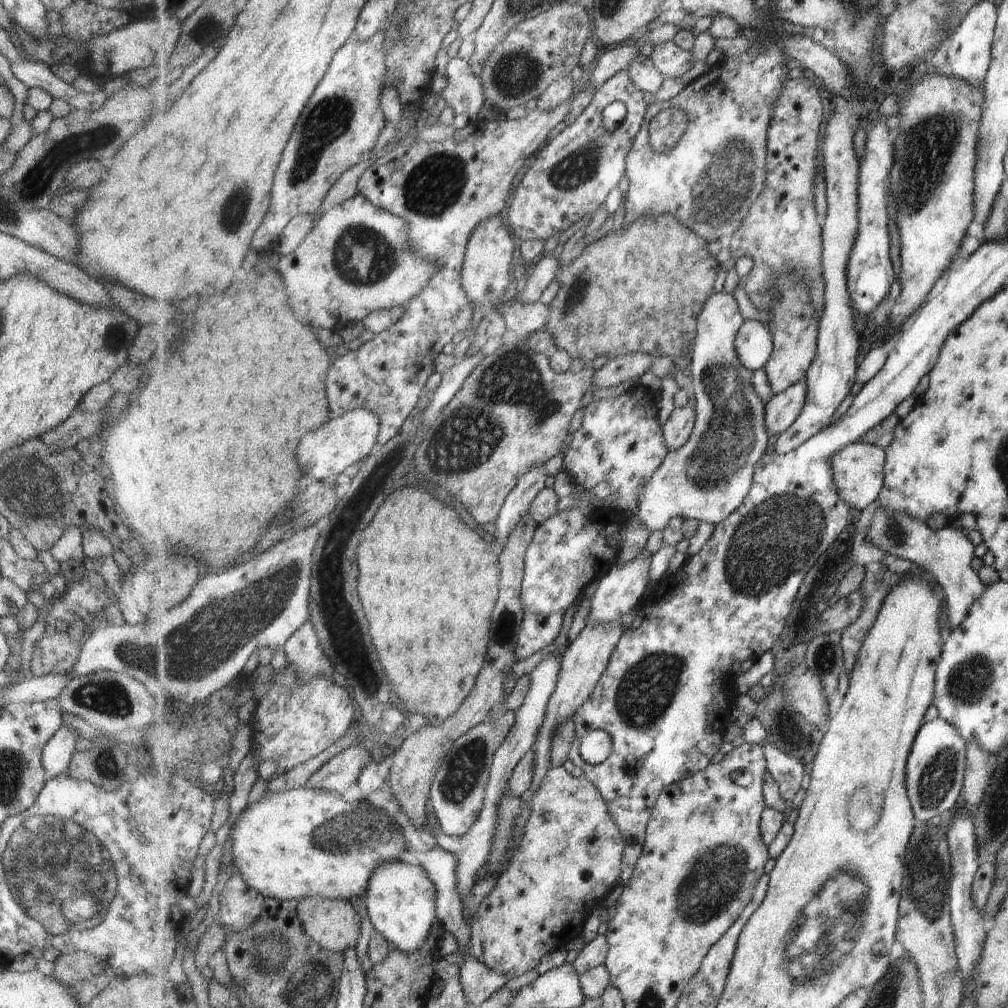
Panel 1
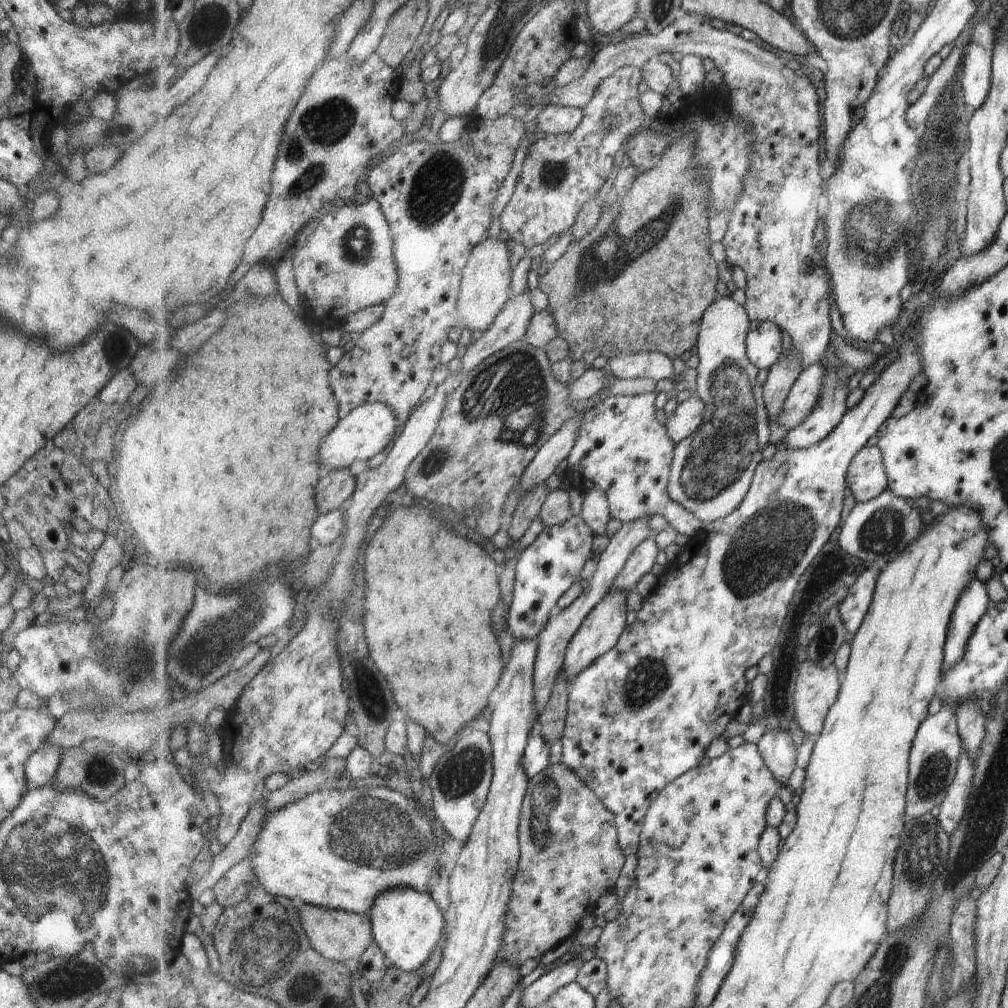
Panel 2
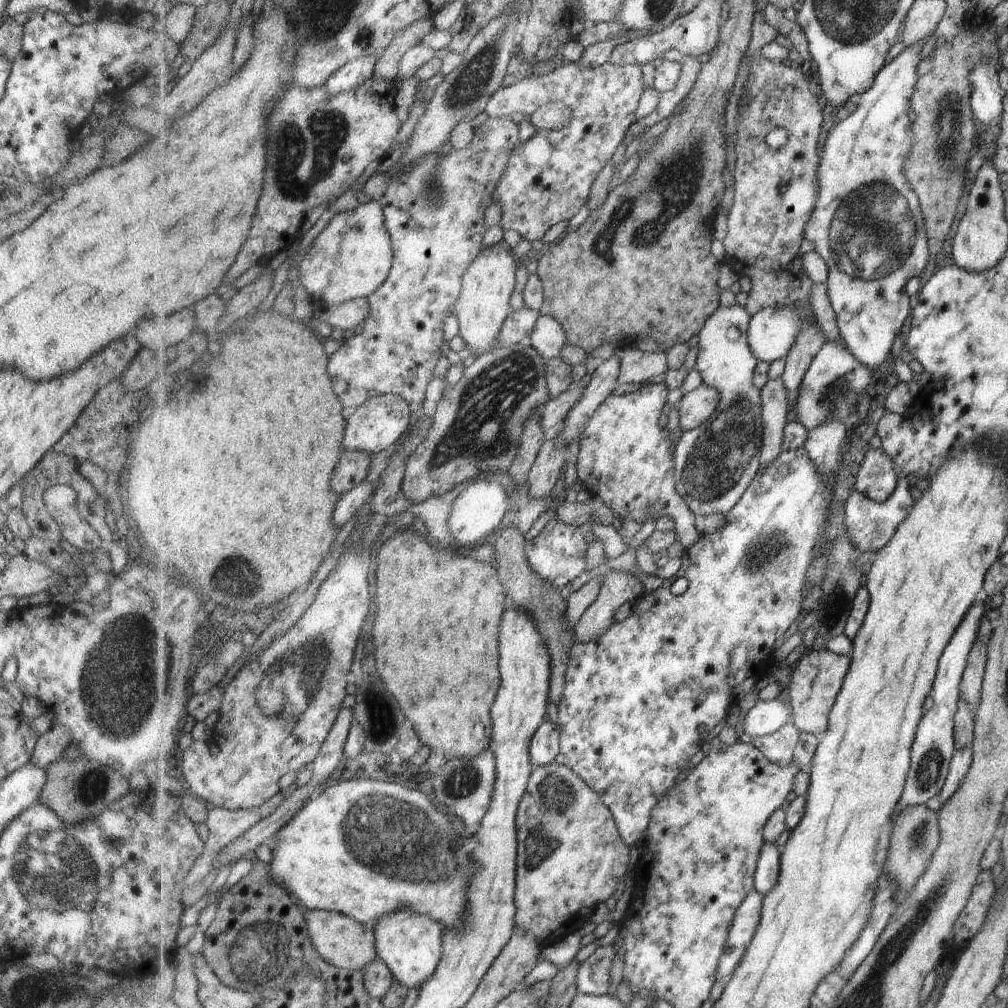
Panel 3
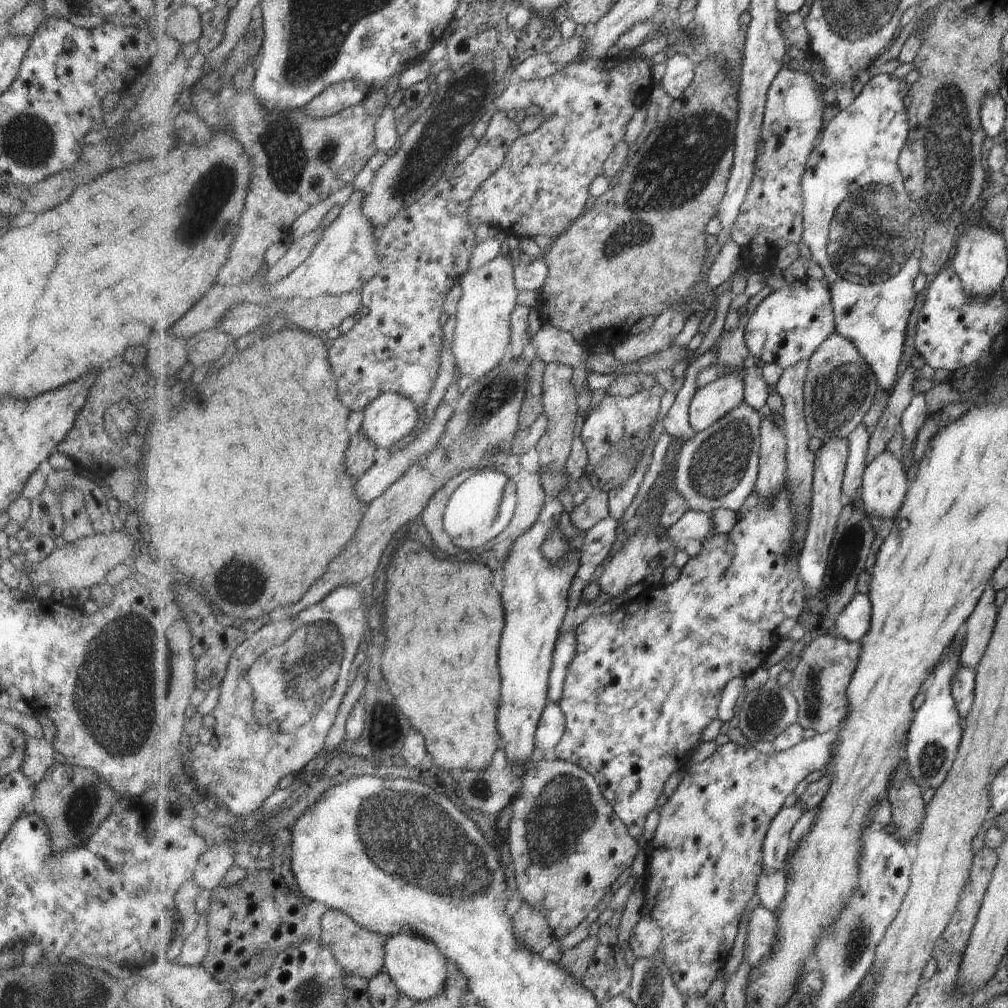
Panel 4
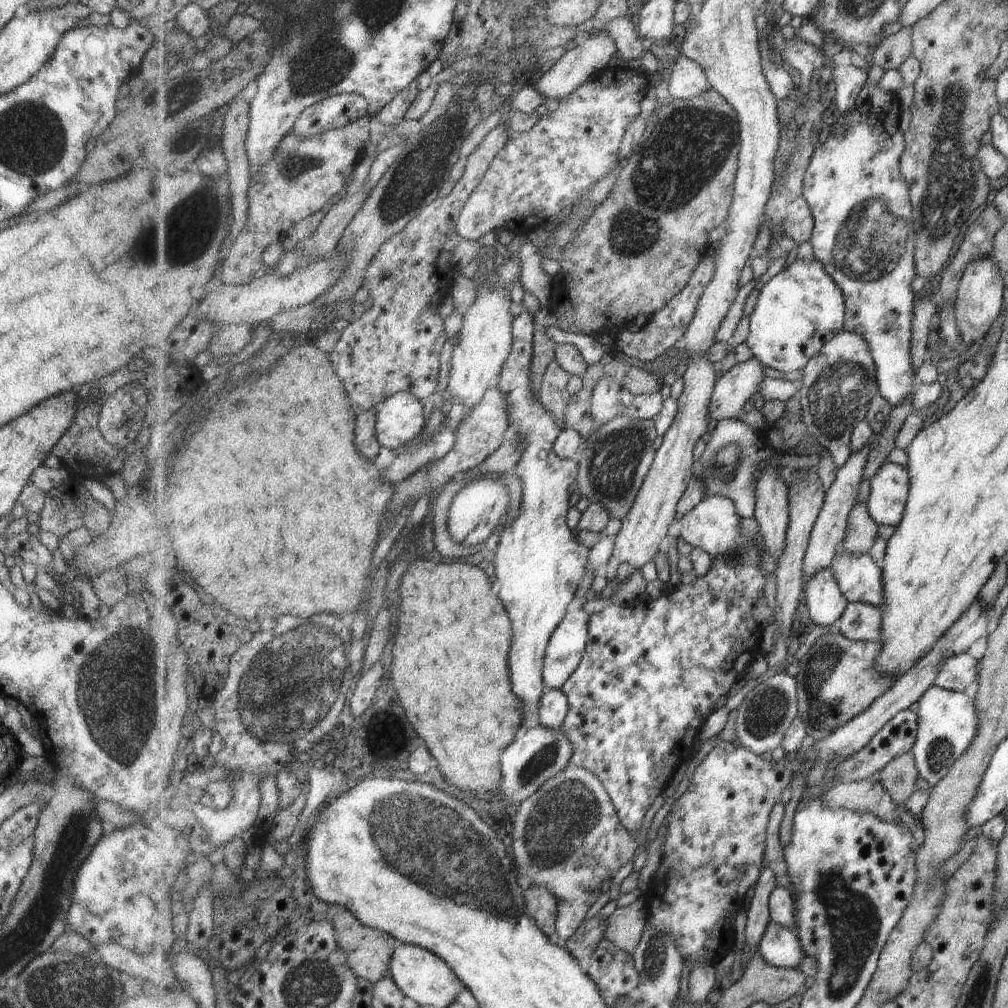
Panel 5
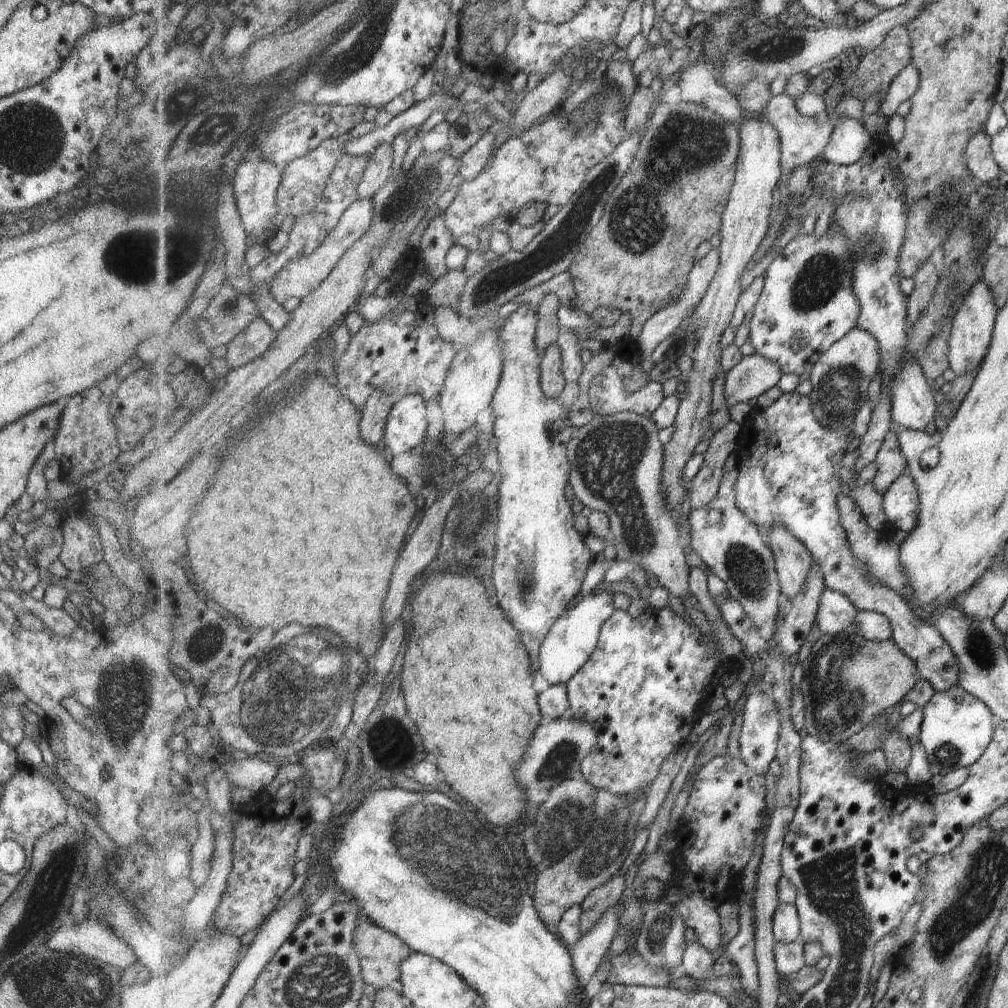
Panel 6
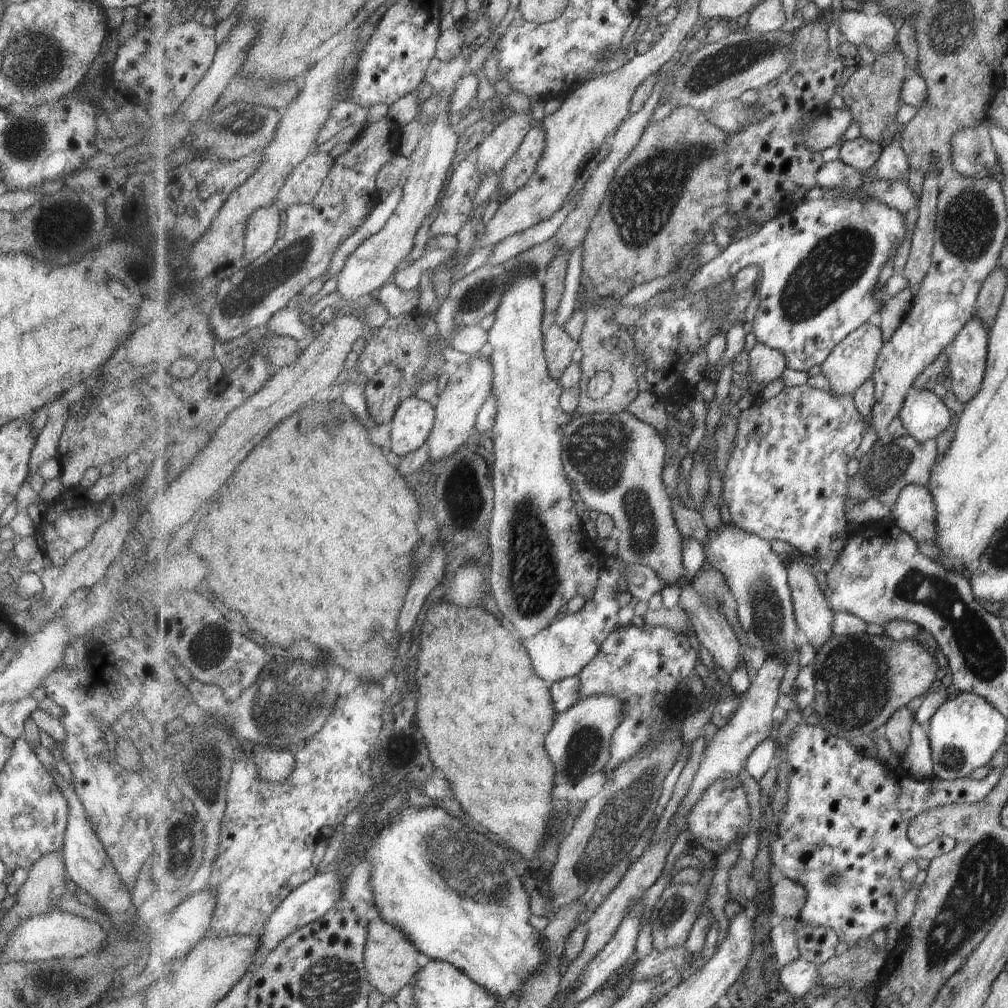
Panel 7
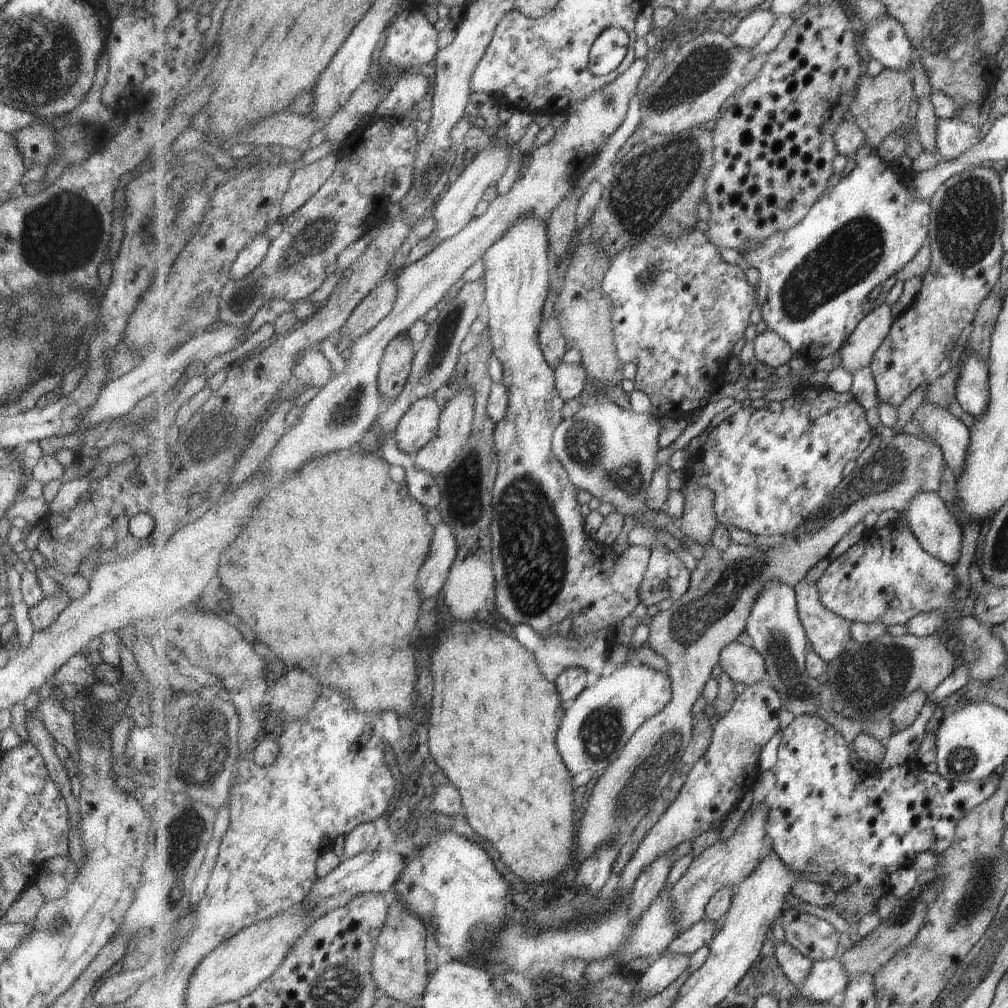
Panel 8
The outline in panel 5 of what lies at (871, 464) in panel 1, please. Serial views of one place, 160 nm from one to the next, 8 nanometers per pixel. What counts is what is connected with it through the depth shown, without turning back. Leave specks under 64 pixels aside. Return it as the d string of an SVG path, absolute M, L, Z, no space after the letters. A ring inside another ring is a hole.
M885 461L870 483L869 514L878 524L898 527L910 496L910 470Z

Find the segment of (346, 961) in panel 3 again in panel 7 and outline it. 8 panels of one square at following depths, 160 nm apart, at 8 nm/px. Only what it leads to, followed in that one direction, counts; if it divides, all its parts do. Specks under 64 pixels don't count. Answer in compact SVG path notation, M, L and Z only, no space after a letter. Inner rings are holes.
M380 916L369 924L369 941L366 944L366 967L373 988L381 991L390 999L405 988L418 973L419 952L421 952L398 927L394 927Z

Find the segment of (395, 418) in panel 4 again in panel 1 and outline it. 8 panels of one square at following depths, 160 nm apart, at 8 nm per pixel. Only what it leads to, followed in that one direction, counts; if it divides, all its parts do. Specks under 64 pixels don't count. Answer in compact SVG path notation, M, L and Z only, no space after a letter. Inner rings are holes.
M356 409L335 420L319 430L307 434L303 438L303 446L299 446L299 462L303 462L303 478L311 478L317 482L328 482L345 472L348 466L357 464L372 455L377 449L379 432L382 430L381 418L373 410Z

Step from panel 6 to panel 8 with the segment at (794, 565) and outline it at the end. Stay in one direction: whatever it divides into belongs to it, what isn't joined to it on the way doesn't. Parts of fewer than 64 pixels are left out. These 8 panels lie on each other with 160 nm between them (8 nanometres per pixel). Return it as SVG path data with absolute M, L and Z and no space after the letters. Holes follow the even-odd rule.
M803 579L794 586L794 589L798 598L798 613L810 640L810 648L813 648L826 663L839 658L839 655L844 653L847 645L850 645L851 640L853 640L851 634L852 622L835 614L823 604L820 590L815 582L811 584L809 580Z

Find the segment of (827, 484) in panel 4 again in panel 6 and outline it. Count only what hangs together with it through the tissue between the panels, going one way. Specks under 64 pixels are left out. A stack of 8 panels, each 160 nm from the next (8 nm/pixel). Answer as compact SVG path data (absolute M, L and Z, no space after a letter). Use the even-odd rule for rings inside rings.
M826 587L820 598L816 622L823 634L834 636L847 630L858 612L857 607L842 592Z

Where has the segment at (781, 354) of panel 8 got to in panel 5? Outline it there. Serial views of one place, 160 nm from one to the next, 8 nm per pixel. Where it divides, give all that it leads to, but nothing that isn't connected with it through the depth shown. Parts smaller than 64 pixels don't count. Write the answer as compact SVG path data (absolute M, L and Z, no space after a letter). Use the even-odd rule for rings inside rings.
M755 356L748 361L737 362L717 381L710 402L710 418L714 424L723 419L737 418L743 406L759 392L765 366Z

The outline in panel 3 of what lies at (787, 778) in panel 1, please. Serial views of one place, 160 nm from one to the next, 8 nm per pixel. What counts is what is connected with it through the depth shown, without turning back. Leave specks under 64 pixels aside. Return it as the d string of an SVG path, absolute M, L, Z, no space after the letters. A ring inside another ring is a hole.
M787 723L773 734L754 738L753 744L779 766L787 766L795 758L795 748L799 744L801 731L795 723Z

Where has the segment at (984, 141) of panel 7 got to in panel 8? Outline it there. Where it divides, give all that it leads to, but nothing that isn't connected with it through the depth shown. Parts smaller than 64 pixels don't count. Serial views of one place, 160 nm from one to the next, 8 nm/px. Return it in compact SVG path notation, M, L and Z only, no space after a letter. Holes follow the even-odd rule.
M957 118L939 120L937 131L938 152L943 160L952 161L966 150L974 147L982 139L979 128Z

